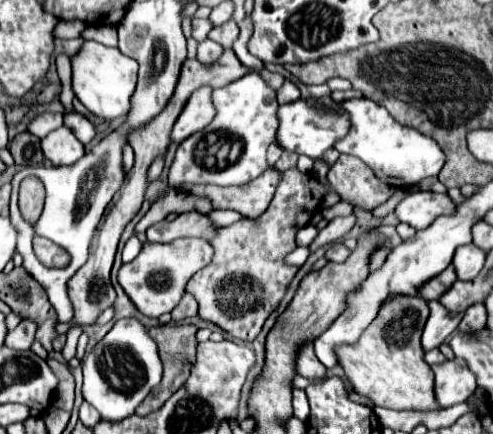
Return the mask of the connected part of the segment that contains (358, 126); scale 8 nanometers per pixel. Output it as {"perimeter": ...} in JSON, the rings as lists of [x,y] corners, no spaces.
{"perimeter":[[[367,97],[343,101],[339,103],[339,107],[345,113],[349,113],[351,121],[347,135],[335,143],[335,149],[339,153],[361,159],[365,165],[373,169],[373,173],[379,179],[383,179],[391,187],[413,187],[425,177],[439,175],[445,163],[445,155],[433,139],[419,135],[419,131],[411,127],[395,123],[395,119],[391,119],[391,115],[381,105],[373,103]]]}

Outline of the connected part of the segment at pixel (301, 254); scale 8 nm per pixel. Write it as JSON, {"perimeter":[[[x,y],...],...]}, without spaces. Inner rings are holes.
{"perimeter":[[[297,247],[297,249],[287,257],[287,261],[289,261],[289,263],[293,263],[293,265],[299,265],[299,267],[301,267],[301,265],[307,261],[309,253],[311,253],[311,251],[309,251],[309,247]]]}

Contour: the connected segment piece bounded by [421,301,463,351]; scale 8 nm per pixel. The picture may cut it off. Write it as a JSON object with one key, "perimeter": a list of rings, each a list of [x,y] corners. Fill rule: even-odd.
{"perimeter":[[[429,301],[429,319],[423,331],[423,349],[431,351],[435,347],[439,347],[443,341],[447,341],[459,327],[463,313],[451,313],[447,311],[439,301]]]}

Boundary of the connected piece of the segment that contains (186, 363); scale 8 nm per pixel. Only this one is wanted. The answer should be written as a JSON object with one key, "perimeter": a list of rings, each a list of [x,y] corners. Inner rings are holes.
{"perimeter":[[[167,323],[167,325],[157,325],[157,327],[149,329],[149,335],[155,339],[155,343],[159,347],[159,355],[163,359],[165,373],[163,373],[159,387],[155,387],[155,391],[151,391],[151,395],[147,395],[147,399],[137,407],[137,411],[135,411],[137,415],[147,415],[147,413],[159,409],[187,381],[187,375],[195,363],[195,349],[197,349],[195,333],[197,333],[197,327],[179,325],[179,323]]]}

